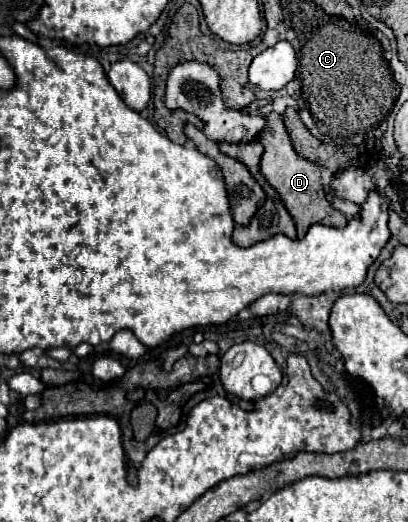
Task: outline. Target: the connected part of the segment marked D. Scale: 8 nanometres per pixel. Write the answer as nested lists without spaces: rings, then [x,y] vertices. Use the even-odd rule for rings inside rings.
[[[278,113],[268,115],[266,129],[260,133],[260,143],[264,145],[260,171],[266,177],[266,181],[280,193],[284,207],[288,209],[288,213],[292,215],[292,219],[296,223],[298,239],[302,239],[306,235],[306,231],[310,229],[310,225],[314,225],[314,223],[322,223],[322,225],[330,225],[330,227],[346,227],[348,219],[324,195],[322,181],[320,181],[320,167],[312,161],[306,161],[304,157],[300,157],[294,151],[290,135],[284,127],[282,115],[278,115]]]

